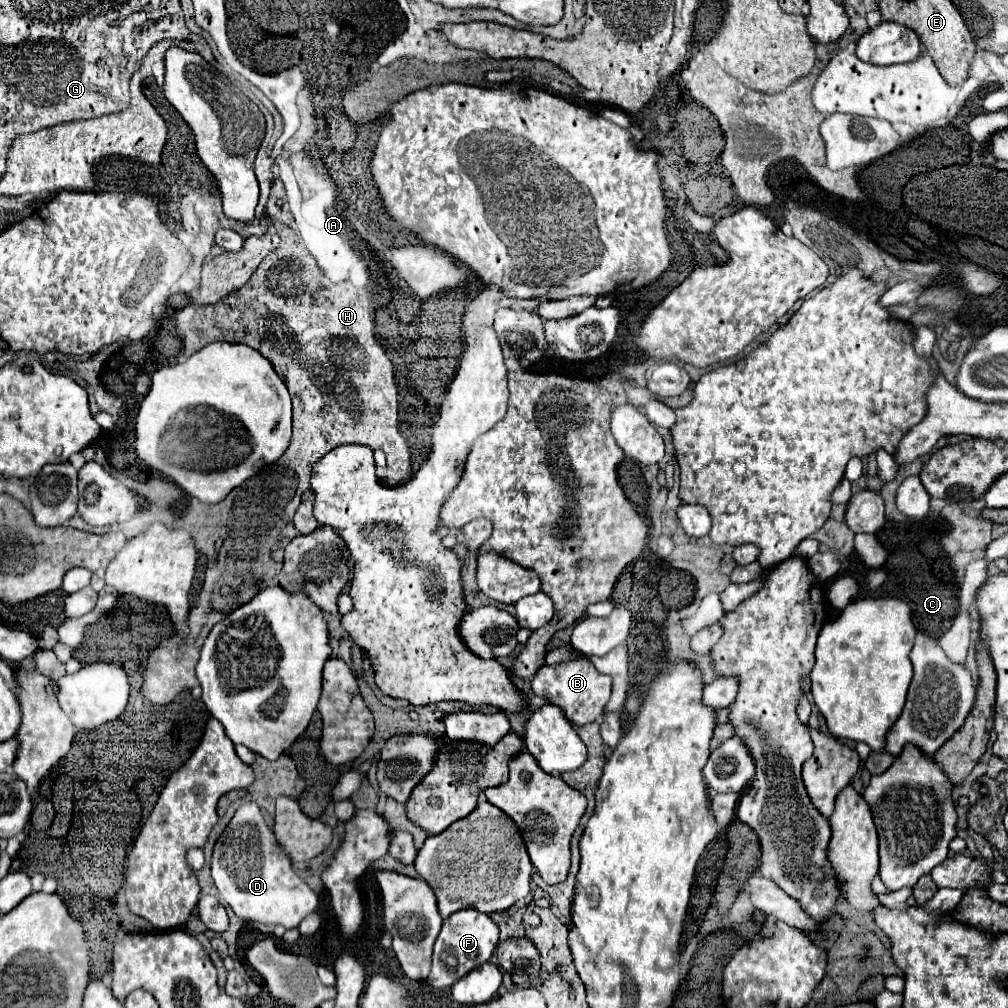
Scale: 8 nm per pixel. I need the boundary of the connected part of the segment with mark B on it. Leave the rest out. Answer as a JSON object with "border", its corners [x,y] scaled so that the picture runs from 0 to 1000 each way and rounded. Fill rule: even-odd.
{"border":[[[575,649],[573,653],[569,653],[565,657],[556,657],[556,659],[548,659],[548,661],[540,659],[528,673],[530,688],[540,690],[546,698],[554,700],[565,716],[575,718],[575,720],[585,718],[597,710],[597,706],[605,694],[605,683],[607,683],[605,671],[591,667],[589,659],[585,659],[585,655],[579,653],[579,649]]]}

